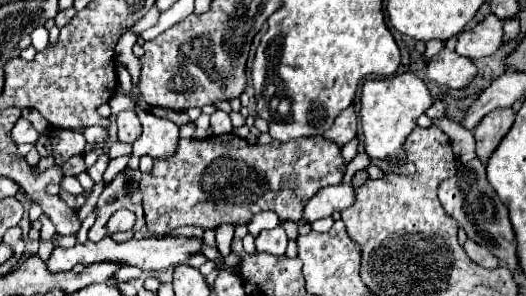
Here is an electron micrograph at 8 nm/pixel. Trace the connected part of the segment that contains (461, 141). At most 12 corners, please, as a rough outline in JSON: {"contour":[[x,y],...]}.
{"contour":[[451,117],[433,119],[453,143],[461,163],[475,159],[473,133]]}

